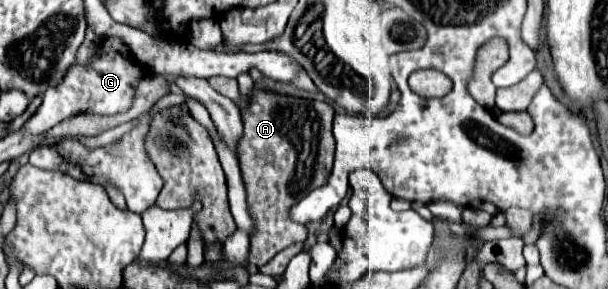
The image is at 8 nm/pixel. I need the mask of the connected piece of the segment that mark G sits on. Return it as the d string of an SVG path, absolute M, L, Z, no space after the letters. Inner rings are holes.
M106 38L102 40L96 60L88 68L82 68L76 64L72 70L68 70L68 74L64 76L64 82L60 82L56 90L48 90L48 94L44 94L40 108L24 124L24 130L28 134L42 134L54 124L58 124L60 120L78 112L96 112L96 114L124 112L130 108L134 88L142 80L142 76L144 76L144 70L130 56L130 50L118 38Z

